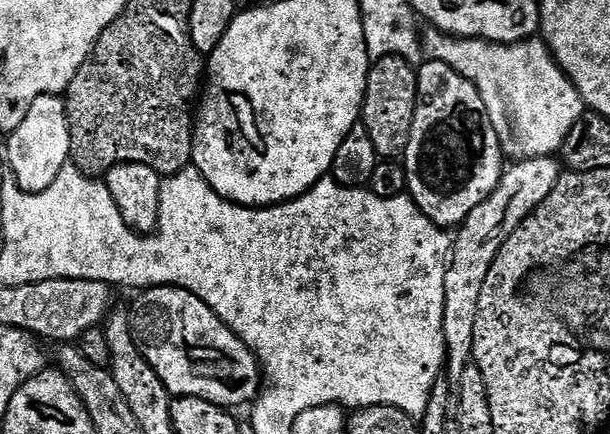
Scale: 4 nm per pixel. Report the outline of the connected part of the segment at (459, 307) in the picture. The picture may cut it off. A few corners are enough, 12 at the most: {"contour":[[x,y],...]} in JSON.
{"contour":[[555,157],[509,165],[455,231],[446,272],[446,374],[473,365],[482,284],[550,196]]}

